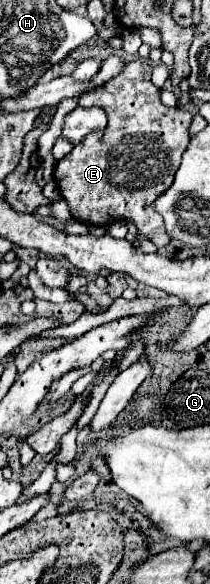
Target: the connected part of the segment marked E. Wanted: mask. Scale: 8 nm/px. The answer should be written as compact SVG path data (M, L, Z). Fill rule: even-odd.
M143 60L127 62L115 78L79 98L81 106L101 106L109 116L109 124L105 130L92 132L77 146L73 146L73 150L57 162L53 178L57 182L59 194L67 200L71 216L75 220L95 226L107 226L125 218L137 226L141 236L149 238L155 246L161 248L169 244L169 236L163 228L163 218L153 208L153 202L173 182L173 176L181 162L181 154L191 138L187 126L193 114L181 106L167 108L159 102L159 88L155 88L151 82L151 70L153 68Z

